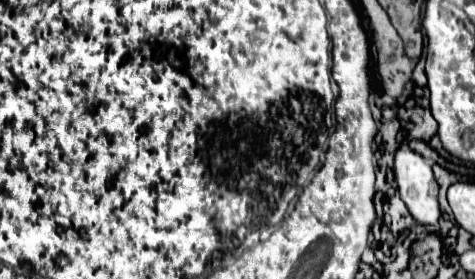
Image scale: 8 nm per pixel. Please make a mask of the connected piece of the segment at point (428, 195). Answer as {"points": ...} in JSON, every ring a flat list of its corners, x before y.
{"points":[[400,146,394,160,398,194,418,224,438,224,438,184,432,168,408,146]]}

